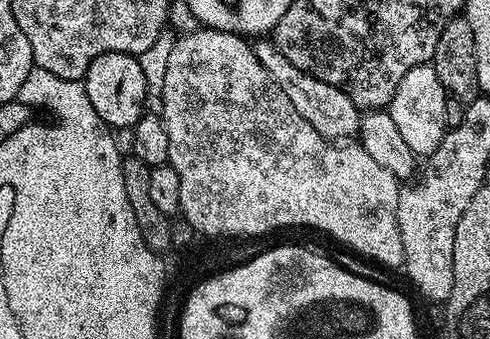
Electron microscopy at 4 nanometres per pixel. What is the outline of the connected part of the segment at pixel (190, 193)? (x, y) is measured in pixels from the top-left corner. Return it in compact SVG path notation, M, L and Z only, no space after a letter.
M200 27L188 34L181 34L171 50L165 85L158 99L161 104L164 103L162 118L166 125L166 137L170 137L170 157L167 166L172 167L182 181L180 215L193 226L197 236L209 235L209 240L224 241L229 237L264 237L270 233L267 231L272 231L275 227L313 227L314 230L325 231L330 238L345 243L350 250L373 259L374 264L381 268L386 263L394 263L397 267L403 264L402 239L396 228L401 184L390 173L390 169L378 165L378 161L371 159L370 153L366 153L364 147L352 141L337 145L333 140L322 138L318 129L314 129L314 125L310 125L310 121L306 121L306 117L302 117L302 113L298 113L298 109L290 105L290 97L282 93L282 89L272 80L270 73L262 69L262 61L258 61L255 46L245 36L235 35L232 31L219 31L213 27Z

